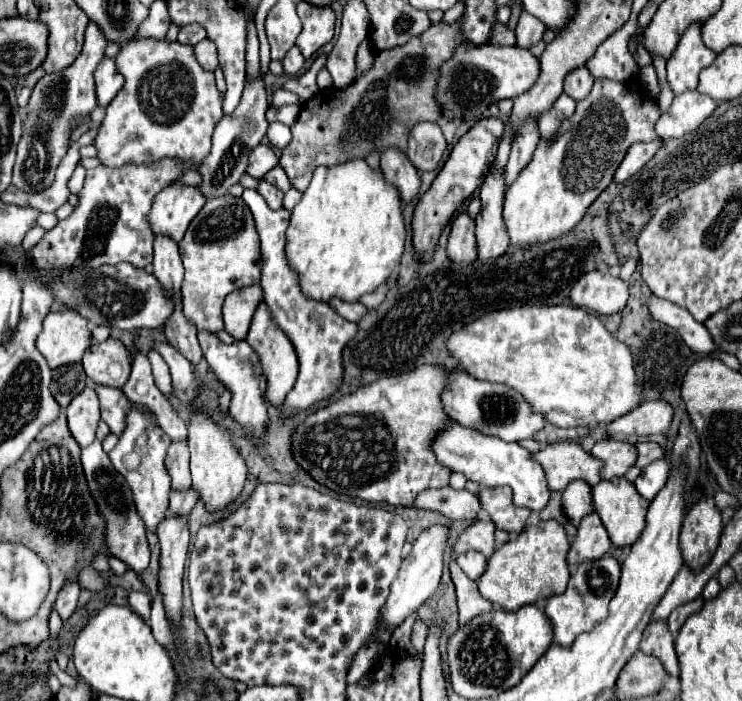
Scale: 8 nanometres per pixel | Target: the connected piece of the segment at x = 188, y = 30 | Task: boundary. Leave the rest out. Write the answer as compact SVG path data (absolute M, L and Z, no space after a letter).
M189 24L189 26L185 26L185 28L179 30L177 42L179 42L179 44L195 46L195 44L199 44L203 38L205 38L205 28L201 28L199 24Z

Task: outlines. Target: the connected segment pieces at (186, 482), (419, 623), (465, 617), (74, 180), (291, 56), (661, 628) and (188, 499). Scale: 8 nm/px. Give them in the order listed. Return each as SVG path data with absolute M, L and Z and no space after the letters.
M187 440L171 442L167 464L169 464L169 474L171 474L171 480L173 480L173 488L189 488L191 486L191 472L189 472Z
M415 620L413 624L413 632L411 632L411 642L413 646L421 652L423 644L425 644L425 636L427 636L427 624L423 620Z
M453 560L449 564L451 568L451 578L455 582L457 588L457 602L459 602L459 624L467 624L473 616L479 616L483 612L491 612L493 604L489 600L485 600L479 590L477 590L477 582L471 580Z
M77 166L77 168L75 168L75 172L73 172L73 176L71 176L71 178L69 178L69 182L67 182L67 186L69 186L71 194L77 194L77 190L81 190L83 178L85 178L85 170L83 170L81 166Z
M293 46L293 48L287 52L287 56L283 58L283 72L285 72L287 76L295 76L295 74L303 68L303 64L305 64L305 58L303 58L301 52L297 52L297 48Z
M665 620L653 622L645 628L639 648L641 648L641 652L645 652L649 656L659 658L671 678L679 676L679 664L677 664L677 656L675 656L675 648L673 648L673 636L671 636Z
M189 488L189 490L173 490L171 492L171 504L169 504L169 510L173 514L181 514L181 516L187 516L191 512L191 508L197 504L199 500L199 494Z

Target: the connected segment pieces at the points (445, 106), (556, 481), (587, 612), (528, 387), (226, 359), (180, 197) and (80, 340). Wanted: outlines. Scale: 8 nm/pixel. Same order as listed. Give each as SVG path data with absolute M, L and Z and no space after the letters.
M461 44L457 46L457 50L453 52L453 56L449 60L445 60L439 68L439 78L437 78L437 86L435 86L435 100L441 108L441 118L443 120L453 120L453 118L461 118L465 122L477 122L483 118L483 112L487 106L503 100L503 98L517 98L521 92L527 92L535 80L537 80L537 72L539 72L539 60L525 48L519 46L495 46L495 44Z
M577 442L547 444L533 458L543 466L549 490L563 492L573 480L585 480L589 486L601 482L603 462L585 452Z
M603 556L601 560L591 560L585 564L579 564L579 568L573 570L571 580L567 584L567 590L563 594L551 596L545 608L545 614L549 616L555 632L555 642L569 648L573 640L583 634L591 632L595 624L605 620L609 616L609 602L617 592L621 576L621 564L613 556Z
M541 304L541 306L517 306L517 308L505 308L505 310L495 310L495 312L489 312L489 314L483 314L479 320L473 320L471 324L465 324L461 330L453 332L447 342L445 342L447 350L449 350L449 356L453 356L457 360L457 364L461 366L461 370L465 370L467 374L471 374L473 378L477 380L483 380L483 382L495 382L495 384L505 384L513 390L517 390L525 402L531 406L533 412L537 414L543 414L543 418L559 428L573 428L573 426L591 426L591 424L609 424L617 418L621 418L625 412L631 412L637 404L639 404L639 388L635 386L635 372L633 372L633 358L631 358L631 352L625 344L621 344L617 338L613 338L605 326L599 322L597 316L593 314L587 314L585 310L577 308L577 306L547 306L547 304Z
M199 332L199 344L203 348L205 360L209 362L213 372L219 376L219 382L223 386L227 386L231 390L231 394L233 394L231 406L229 406L231 416L241 426L247 428L247 436L253 436L255 440L261 440L261 436L265 434L265 424L269 420L267 420L267 400L263 398L267 380L265 380L265 374L261 370L257 352L245 340L227 346L221 340L217 340L211 332Z
M169 184L167 188L163 188L155 196L153 212L149 214L153 232L173 236L173 240L179 242L189 222L207 202L207 198L197 190L197 186L187 184Z
M49 312L43 324L43 332L37 338L37 348L47 358L51 368L81 362L89 346L89 320L77 312Z

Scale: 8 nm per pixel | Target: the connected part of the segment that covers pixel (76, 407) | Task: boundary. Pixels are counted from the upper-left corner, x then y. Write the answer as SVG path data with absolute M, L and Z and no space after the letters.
M85 388L71 404L67 406L69 432L81 448L87 448L95 440L95 430L99 422L99 400L93 388Z

